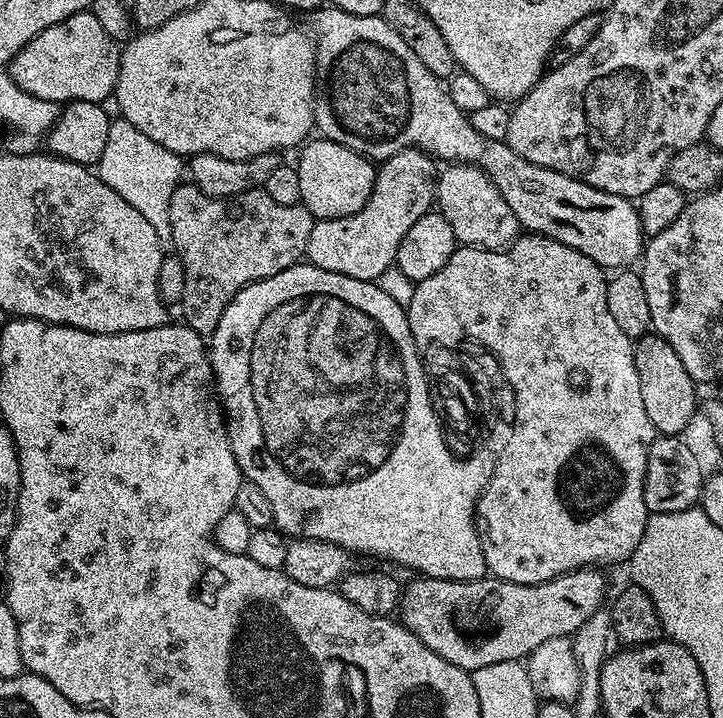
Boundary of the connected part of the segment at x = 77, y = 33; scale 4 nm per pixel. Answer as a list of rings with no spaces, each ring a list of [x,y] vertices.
[[[85,10],[42,30],[13,58],[6,71],[19,88],[34,94],[34,98],[46,98],[61,106],[74,100],[104,102],[116,90],[120,53],[117,41],[102,30],[90,10]]]

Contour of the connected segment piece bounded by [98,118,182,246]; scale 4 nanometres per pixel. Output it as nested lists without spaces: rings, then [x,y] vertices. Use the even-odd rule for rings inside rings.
[[[122,118],[113,119],[110,134],[106,137],[106,150],[102,150],[102,158],[98,165],[98,175],[110,190],[122,194],[150,226],[154,226],[154,234],[158,234],[161,244],[172,243],[170,234],[170,198],[181,183],[182,160],[166,146],[158,146],[154,138],[146,138],[138,126],[130,126]]]

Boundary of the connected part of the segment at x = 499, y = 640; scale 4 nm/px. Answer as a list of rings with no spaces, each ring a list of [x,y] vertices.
[[[587,567],[576,569],[565,575],[559,576],[554,580],[547,580],[541,584],[515,584],[514,582],[506,582],[495,578],[481,578],[478,580],[435,580],[433,576],[425,576],[423,578],[412,578],[409,584],[403,585],[400,602],[398,605],[398,620],[405,628],[408,628],[413,634],[423,642],[430,650],[434,650],[434,654],[438,654],[442,658],[446,658],[446,662],[450,662],[454,666],[464,668],[468,673],[473,673],[479,667],[491,666],[495,663],[510,662],[511,660],[523,661],[528,658],[532,652],[542,646],[544,642],[556,639],[560,636],[569,637],[577,630],[580,630],[584,623],[591,618],[595,612],[601,609],[604,598],[604,578],[599,573],[599,569]]]

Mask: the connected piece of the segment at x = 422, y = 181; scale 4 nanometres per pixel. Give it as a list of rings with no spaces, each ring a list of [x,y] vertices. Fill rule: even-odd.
[[[407,148],[383,161],[376,168],[376,181],[362,210],[342,218],[313,223],[306,253],[307,263],[334,274],[379,281],[380,275],[395,265],[398,246],[402,246],[406,230],[410,230],[412,223],[433,207],[438,179],[438,168],[435,166],[433,157],[419,148]]]

